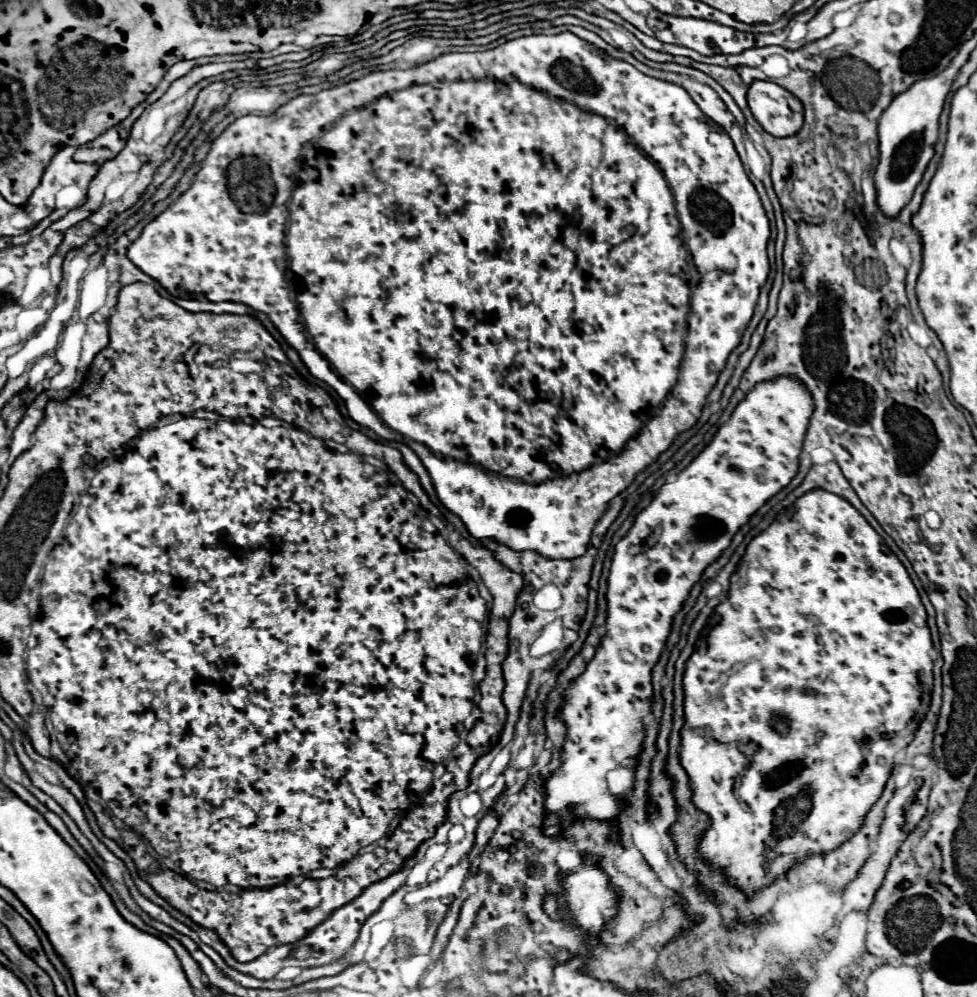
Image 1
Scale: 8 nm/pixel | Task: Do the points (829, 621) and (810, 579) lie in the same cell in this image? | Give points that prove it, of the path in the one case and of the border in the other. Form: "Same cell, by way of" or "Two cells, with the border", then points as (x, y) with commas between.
Same cell, by way of (833, 594)

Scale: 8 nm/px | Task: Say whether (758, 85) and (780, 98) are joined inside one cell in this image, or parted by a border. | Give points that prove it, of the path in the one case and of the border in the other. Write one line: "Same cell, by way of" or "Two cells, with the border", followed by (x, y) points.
Same cell, by way of (769, 88)

